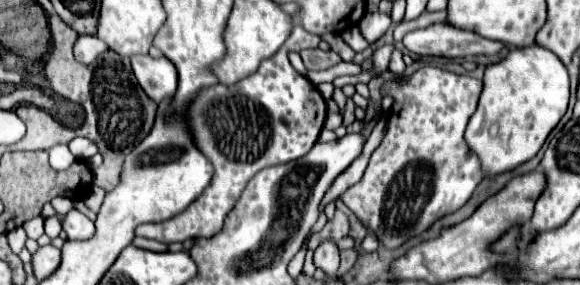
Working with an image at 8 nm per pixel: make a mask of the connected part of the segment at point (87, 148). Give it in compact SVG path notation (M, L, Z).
M76 137L74 141L70 141L68 149L74 153L76 159L88 159L98 153L98 147L90 139L84 139L84 137Z

